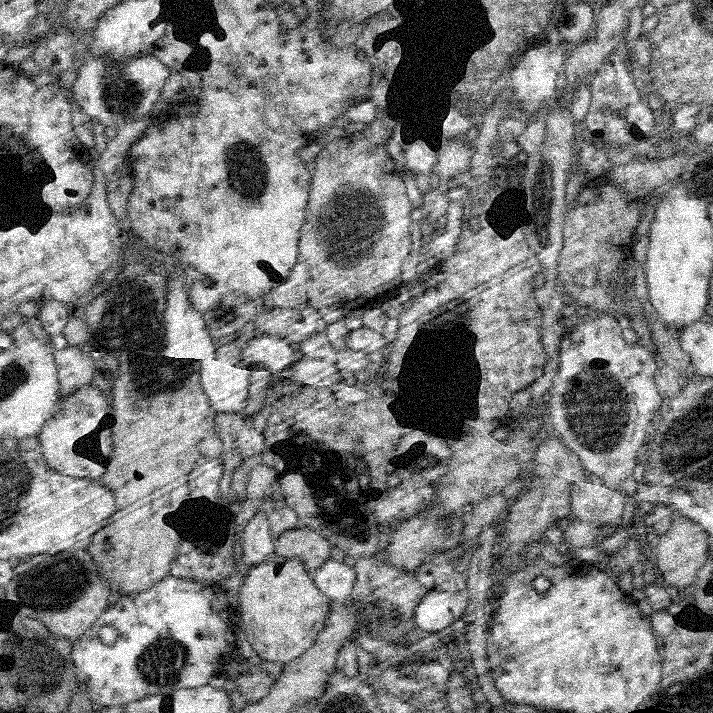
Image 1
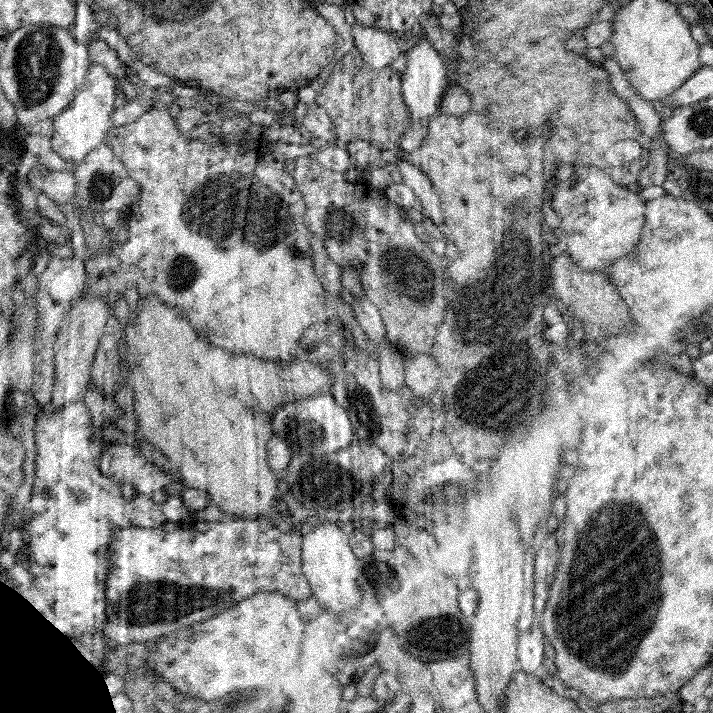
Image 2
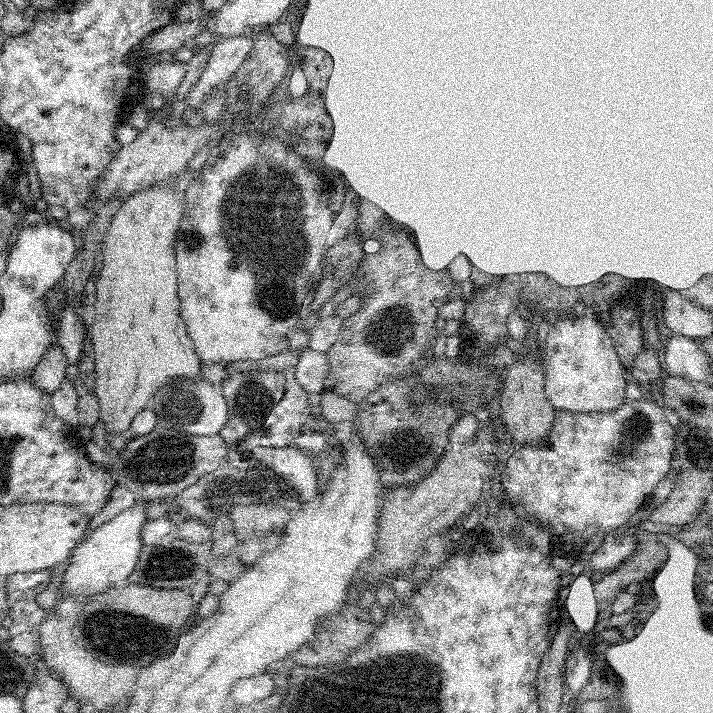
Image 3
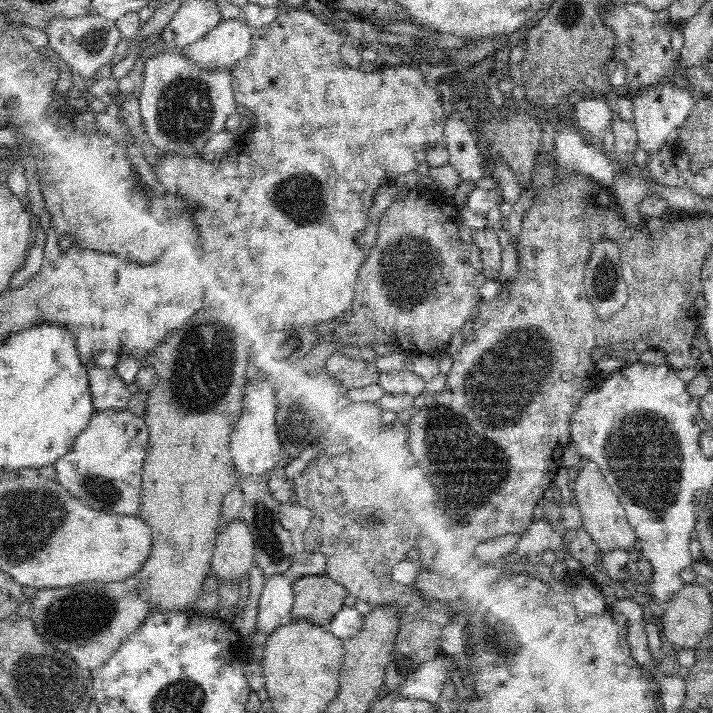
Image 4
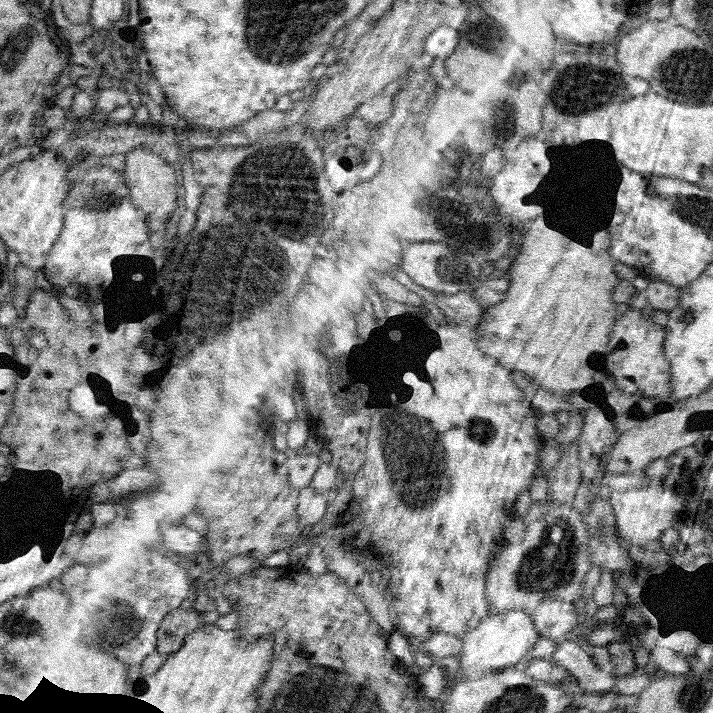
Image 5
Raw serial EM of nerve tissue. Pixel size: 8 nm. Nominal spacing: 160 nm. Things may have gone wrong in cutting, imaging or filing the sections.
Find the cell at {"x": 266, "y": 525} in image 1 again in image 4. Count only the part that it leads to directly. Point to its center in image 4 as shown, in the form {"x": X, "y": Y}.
{"x": 276, "y": 602}

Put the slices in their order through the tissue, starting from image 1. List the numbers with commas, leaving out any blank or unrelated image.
1, 4, 5, 2, 3

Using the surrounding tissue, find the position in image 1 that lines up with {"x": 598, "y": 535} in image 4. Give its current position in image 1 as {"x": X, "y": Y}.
{"x": 585, "y": 494}

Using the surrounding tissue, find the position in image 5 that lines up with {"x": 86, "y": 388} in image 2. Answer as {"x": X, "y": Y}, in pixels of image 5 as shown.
{"x": 618, "y": 428}

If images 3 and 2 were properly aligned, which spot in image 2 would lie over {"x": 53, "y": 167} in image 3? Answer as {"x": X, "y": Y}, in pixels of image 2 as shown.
{"x": 29, "y": 348}

